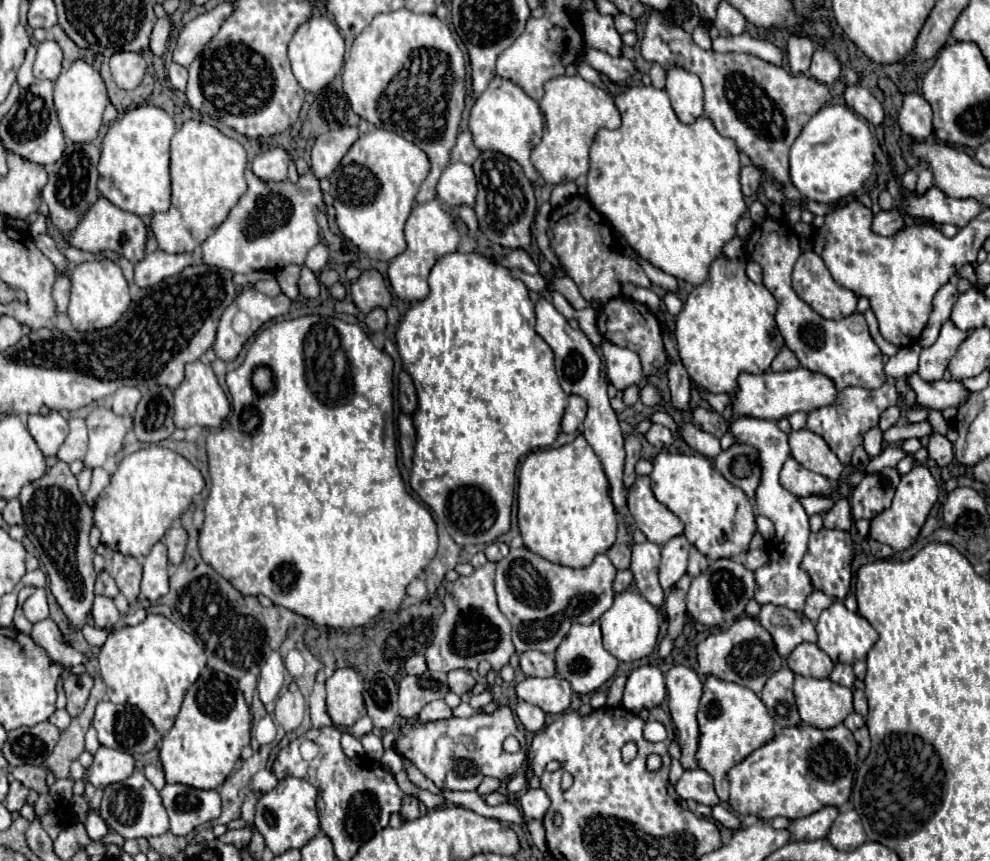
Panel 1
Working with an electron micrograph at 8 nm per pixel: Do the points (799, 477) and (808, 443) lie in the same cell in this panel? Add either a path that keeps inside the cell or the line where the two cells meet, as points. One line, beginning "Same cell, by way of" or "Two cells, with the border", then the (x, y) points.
Two cells, with the border (791, 455), (804, 468), (807, 468), (812, 472), (816, 472), (816, 474), (821, 474), (822, 476), (828, 478), (830, 484), (834, 488)

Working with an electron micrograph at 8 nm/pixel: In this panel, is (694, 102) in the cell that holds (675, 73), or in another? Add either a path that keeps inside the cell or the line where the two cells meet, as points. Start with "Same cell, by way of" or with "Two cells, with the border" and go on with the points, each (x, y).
Same cell, by way of (696, 99)

